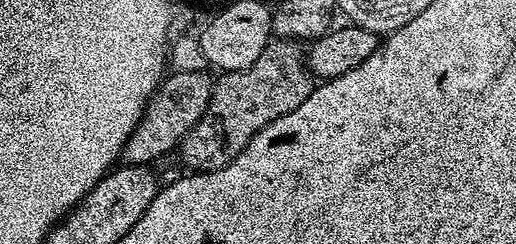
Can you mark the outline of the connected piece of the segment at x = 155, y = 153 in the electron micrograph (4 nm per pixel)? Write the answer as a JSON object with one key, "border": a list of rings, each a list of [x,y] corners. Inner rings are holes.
{"border":[[[175,71],[164,78],[155,96],[147,102],[141,121],[137,121],[135,131],[129,141],[123,146],[121,156],[124,164],[132,167],[155,165],[162,155],[167,155],[176,150],[183,138],[201,121],[205,109],[209,105],[211,96],[212,76],[208,72],[181,72]]]}

